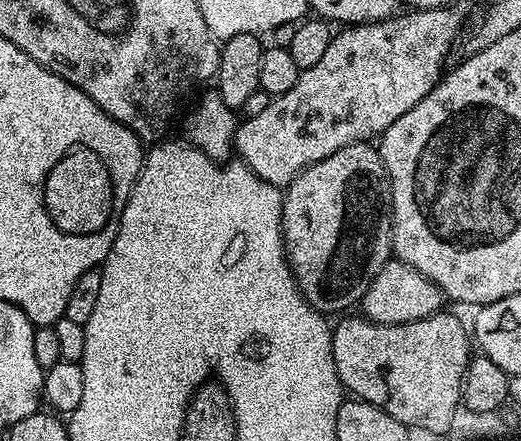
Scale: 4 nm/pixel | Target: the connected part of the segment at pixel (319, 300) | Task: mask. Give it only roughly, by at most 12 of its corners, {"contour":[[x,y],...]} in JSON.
{"contour":[[379,151],[321,156],[282,192],[304,302],[359,305],[393,255]]}

